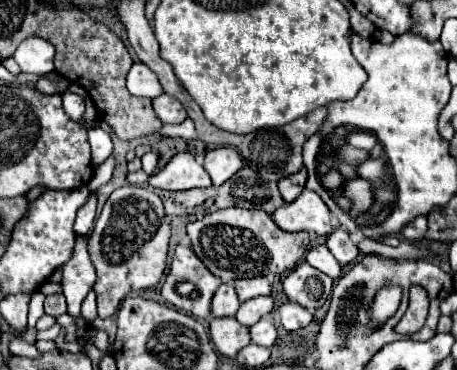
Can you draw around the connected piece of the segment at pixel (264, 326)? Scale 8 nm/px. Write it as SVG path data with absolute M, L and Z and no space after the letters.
M262 317L256 325L250 327L250 337L252 343L262 345L262 347L272 347L276 341L276 327L270 317Z

